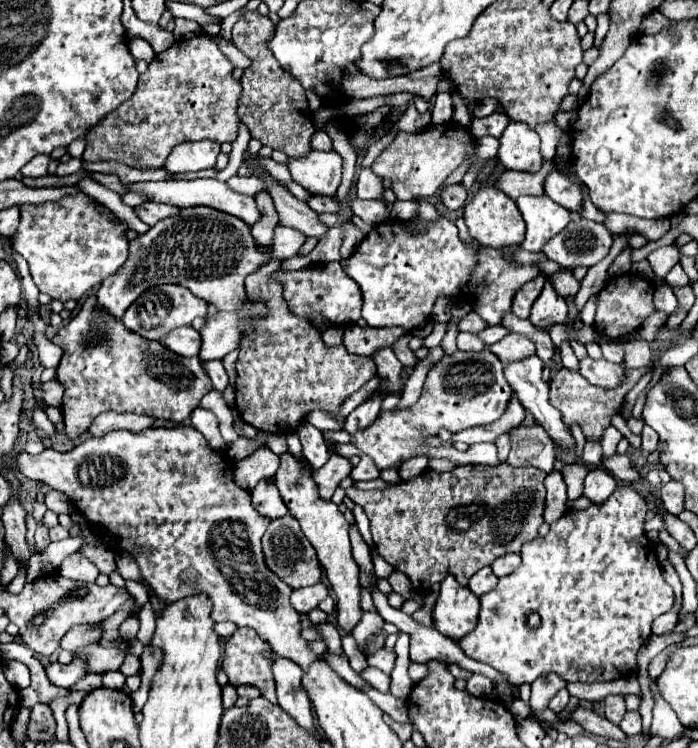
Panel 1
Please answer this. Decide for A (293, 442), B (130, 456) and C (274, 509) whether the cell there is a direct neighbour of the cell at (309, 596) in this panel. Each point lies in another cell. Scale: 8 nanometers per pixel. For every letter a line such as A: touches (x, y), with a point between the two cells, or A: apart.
A: apart
B: touches (291, 603)
C: apart

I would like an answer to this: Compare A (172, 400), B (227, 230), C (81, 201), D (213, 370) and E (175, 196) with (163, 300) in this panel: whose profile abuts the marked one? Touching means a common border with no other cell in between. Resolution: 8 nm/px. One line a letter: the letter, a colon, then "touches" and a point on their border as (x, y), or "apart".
A: touches (138, 333)
B: touches (167, 283)
C: apart
D: apart
E: apart

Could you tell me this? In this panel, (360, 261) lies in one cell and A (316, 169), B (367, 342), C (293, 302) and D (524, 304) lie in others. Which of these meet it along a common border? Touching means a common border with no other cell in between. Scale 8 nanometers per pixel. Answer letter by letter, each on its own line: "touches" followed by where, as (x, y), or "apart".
A: apart
B: touches (387, 326)
C: touches (357, 288)
D: touches (519, 289)

